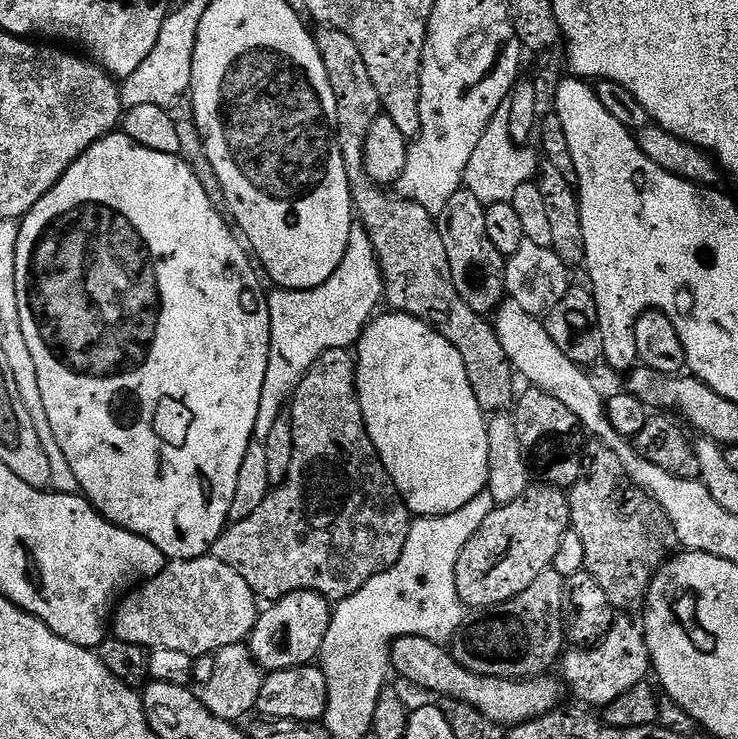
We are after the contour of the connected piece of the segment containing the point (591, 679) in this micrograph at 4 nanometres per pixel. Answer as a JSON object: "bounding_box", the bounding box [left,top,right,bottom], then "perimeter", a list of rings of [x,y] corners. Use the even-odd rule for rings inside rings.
{"bounding_box":[560,617,652,708],"perimeter":[[[617,617],[610,631],[597,645],[574,648],[563,655],[560,671],[564,674],[562,678],[567,689],[569,686],[574,692],[575,699],[585,705],[602,708],[647,679],[652,668],[648,644],[641,625],[632,620],[635,619]]]}

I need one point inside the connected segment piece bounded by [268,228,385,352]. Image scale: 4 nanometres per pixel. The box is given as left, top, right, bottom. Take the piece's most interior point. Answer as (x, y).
(346, 301)

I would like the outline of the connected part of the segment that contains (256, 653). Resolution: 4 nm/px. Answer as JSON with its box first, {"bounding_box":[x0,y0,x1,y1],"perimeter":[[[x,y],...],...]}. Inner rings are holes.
{"bounding_box":[246,592,332,673],"perimeter":[[[317,592],[286,594],[268,606],[265,612],[263,609],[262,614],[257,615],[252,634],[246,641],[257,666],[269,673],[311,665],[320,655],[322,642],[326,642],[332,613],[328,597]]]}

